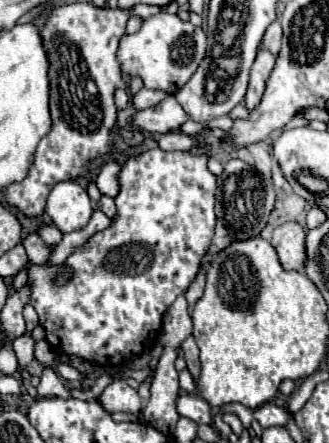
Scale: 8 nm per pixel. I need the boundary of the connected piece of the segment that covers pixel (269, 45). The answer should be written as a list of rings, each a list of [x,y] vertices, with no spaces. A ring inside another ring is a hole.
[[[276,18],[276,20],[268,26],[262,44],[264,44],[264,48],[270,50],[272,54],[278,54],[278,50],[280,50],[280,40],[282,40],[282,28],[280,28],[280,18]]]

